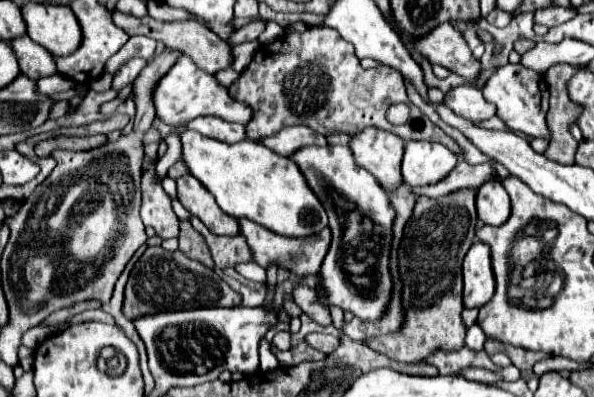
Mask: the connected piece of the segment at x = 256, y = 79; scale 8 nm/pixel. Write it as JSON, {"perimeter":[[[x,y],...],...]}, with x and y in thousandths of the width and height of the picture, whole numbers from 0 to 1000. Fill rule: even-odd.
{"perimeter":[[[522,68],[515,83],[478,83],[478,93],[461,108],[438,113],[424,159],[384,229],[397,254],[414,259],[424,275],[424,300],[414,310],[414,345],[421,355],[461,340],[485,315],[515,315],[542,340],[566,330],[593,340],[609,320],[636,320],[680,355],[714,350],[744,360],[771,401],[781,401],[778,370],[687,254],[677,189],[667,174],[609,174],[596,139],[596,118],[589,118],[569,78],[549,68]],[[663,259],[690,264],[690,300],[673,320],[650,300],[650,280]]]}

